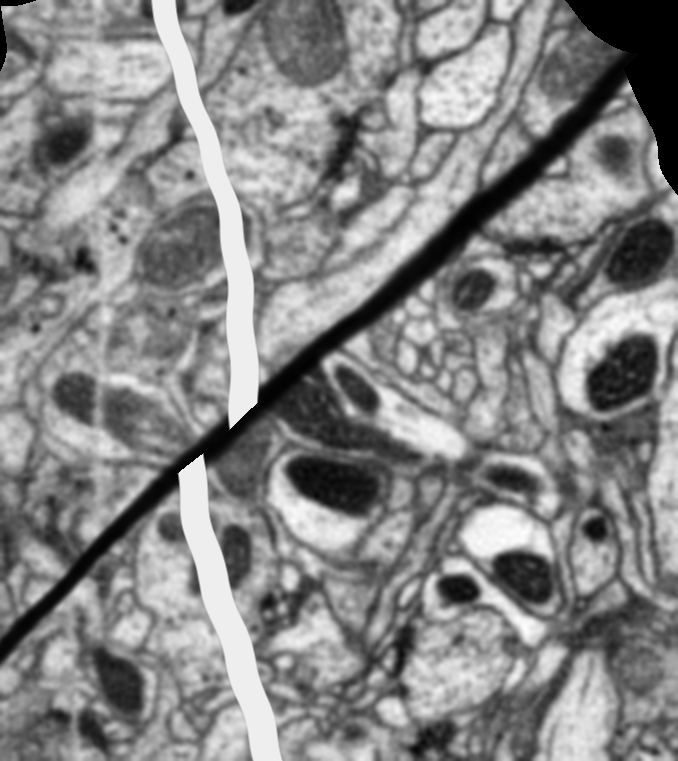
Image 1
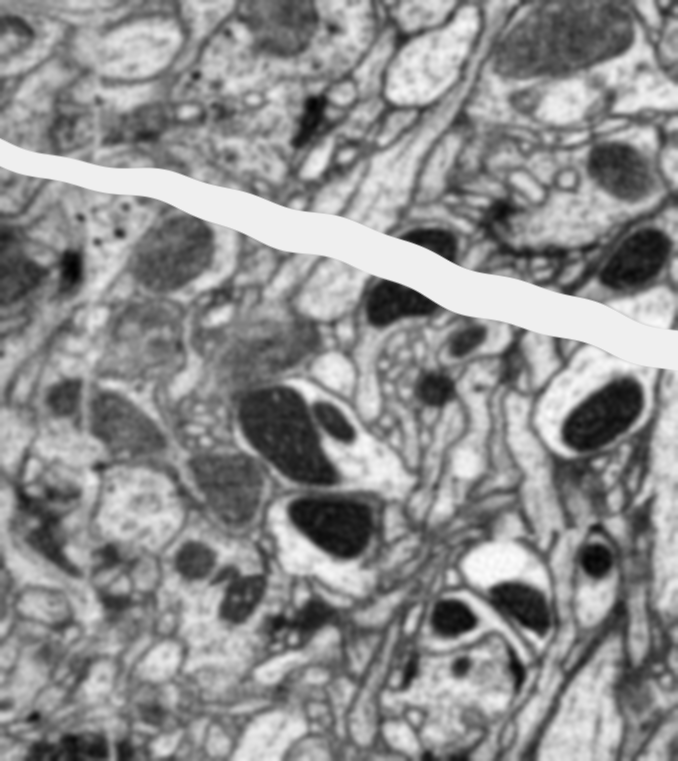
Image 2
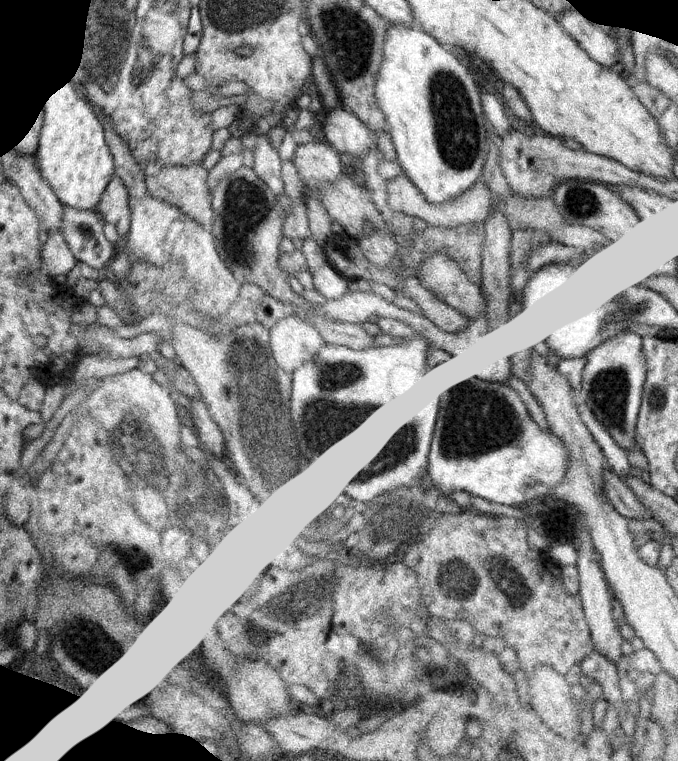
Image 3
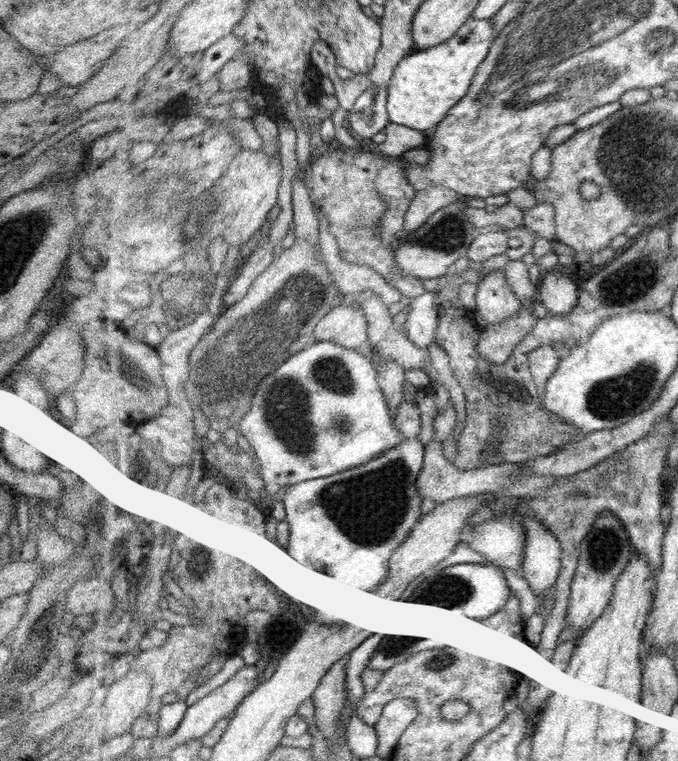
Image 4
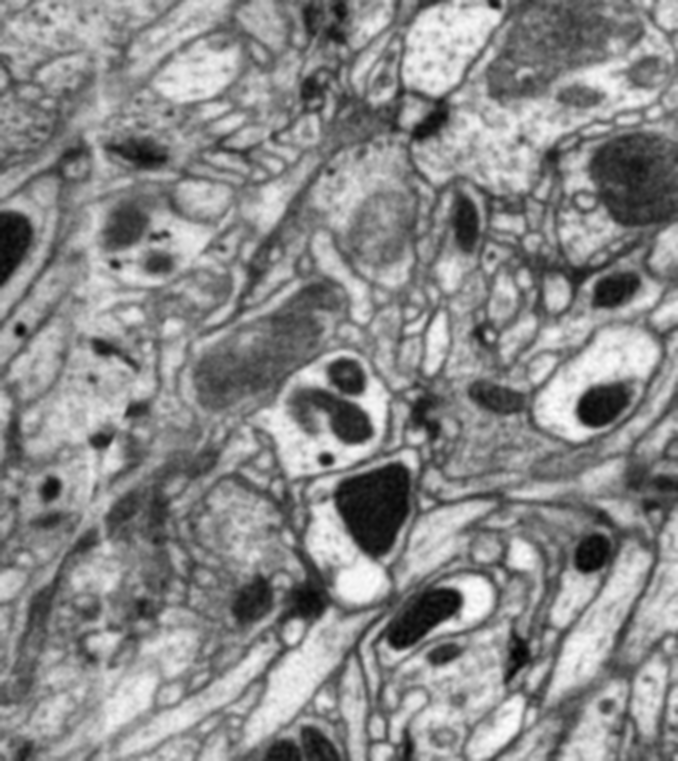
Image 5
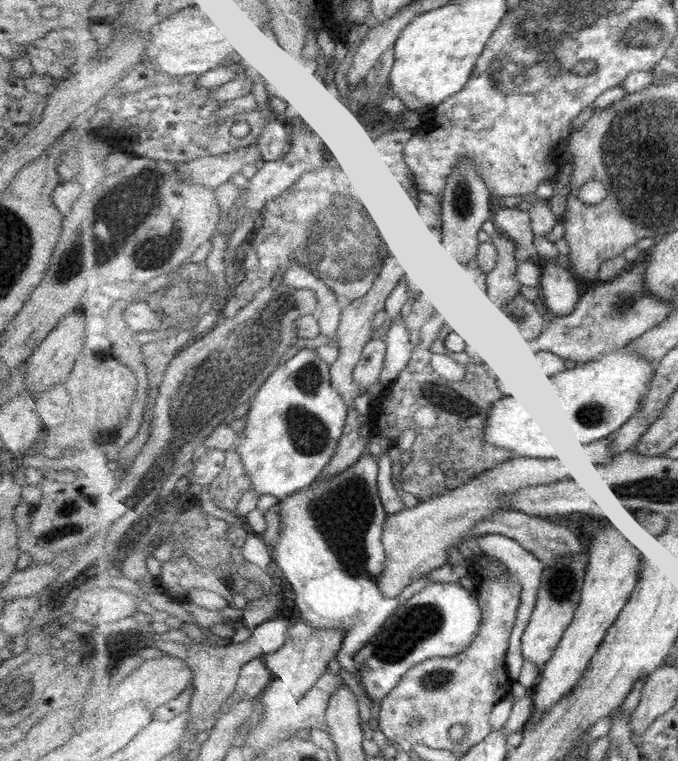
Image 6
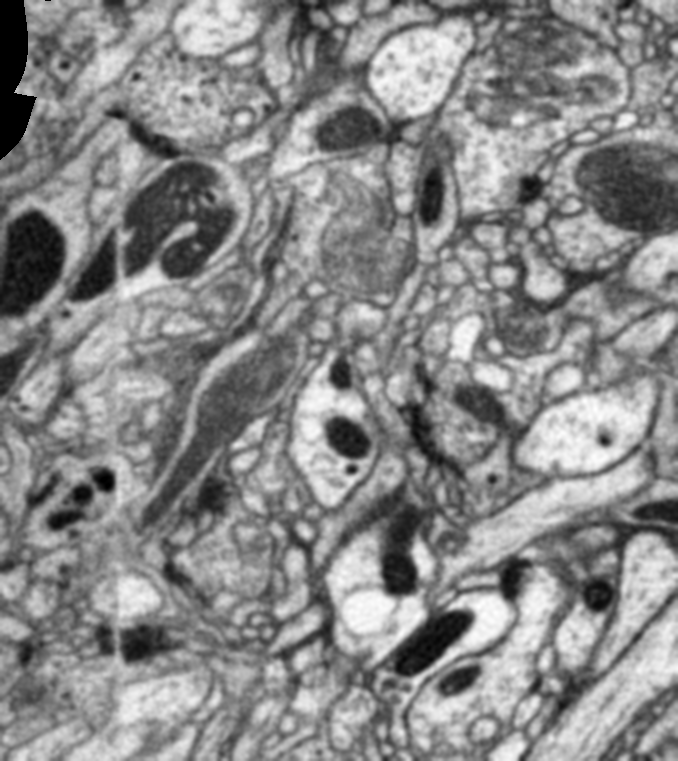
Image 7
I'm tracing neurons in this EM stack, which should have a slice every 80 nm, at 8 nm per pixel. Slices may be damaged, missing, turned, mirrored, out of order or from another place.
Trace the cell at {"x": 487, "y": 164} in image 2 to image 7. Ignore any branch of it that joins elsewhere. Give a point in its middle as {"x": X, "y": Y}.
{"x": 642, "y": 183}

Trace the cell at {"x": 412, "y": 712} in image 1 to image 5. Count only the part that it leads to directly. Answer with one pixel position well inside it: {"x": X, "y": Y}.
{"x": 477, "y": 664}

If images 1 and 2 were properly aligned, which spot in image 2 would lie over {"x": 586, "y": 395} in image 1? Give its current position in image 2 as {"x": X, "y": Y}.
{"x": 572, "y": 429}

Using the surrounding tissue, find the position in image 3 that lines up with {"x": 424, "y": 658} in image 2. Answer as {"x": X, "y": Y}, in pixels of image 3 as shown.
{"x": 634, "y": 431}

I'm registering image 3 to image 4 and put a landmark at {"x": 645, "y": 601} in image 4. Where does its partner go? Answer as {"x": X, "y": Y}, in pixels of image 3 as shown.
{"x": 643, "y": 185}

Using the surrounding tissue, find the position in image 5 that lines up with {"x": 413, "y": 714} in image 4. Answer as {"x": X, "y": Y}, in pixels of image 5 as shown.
{"x": 421, "y": 703}

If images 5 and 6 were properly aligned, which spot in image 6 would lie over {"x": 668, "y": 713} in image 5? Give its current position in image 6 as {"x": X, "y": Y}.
{"x": 641, "y": 744}

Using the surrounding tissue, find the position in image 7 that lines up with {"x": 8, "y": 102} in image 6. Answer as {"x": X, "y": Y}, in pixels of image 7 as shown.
{"x": 27, "y": 83}

